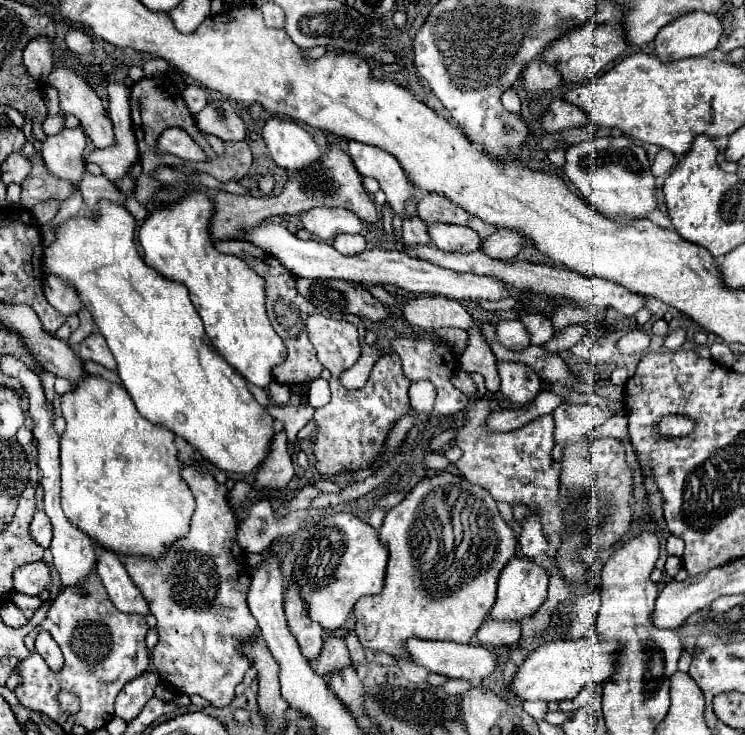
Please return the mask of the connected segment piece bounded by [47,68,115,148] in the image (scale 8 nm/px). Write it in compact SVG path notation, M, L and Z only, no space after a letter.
M55 68L51 72L51 76L47 78L49 86L55 86L59 90L59 100L61 100L61 110L65 114L73 114L79 118L81 128L85 130L87 138L95 144L95 148L109 148L111 144L115 144L115 134L113 134L113 122L109 118L109 114L105 112L99 96L93 92L93 88L89 86L87 78L81 76L79 72L75 72L73 68Z

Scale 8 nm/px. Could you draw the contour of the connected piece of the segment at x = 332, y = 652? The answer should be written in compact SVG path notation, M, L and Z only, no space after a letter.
M329 636L323 644L323 650L321 650L321 656L317 660L317 666L315 666L315 672L319 676L329 676L331 672L337 672L339 668L345 668L349 664L349 652L347 652L347 646L341 638L333 638Z

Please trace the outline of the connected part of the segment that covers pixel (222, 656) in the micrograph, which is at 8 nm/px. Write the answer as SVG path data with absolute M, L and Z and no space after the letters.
M193 466L183 468L183 480L189 484L197 500L189 534L163 560L123 556L123 566L127 568L131 580L147 598L151 614L157 618L159 642L151 658L161 680L167 682L167 686L177 690L179 694L187 694L187 696L197 694L207 702L211 702L211 706L223 708L231 704L235 696L233 692L235 686L243 680L245 672L251 668L249 660L237 650L237 646L245 640L257 638L261 632L245 600L251 584L251 576L245 570L247 568L245 552L237 544L237 516L227 502L229 492L225 484L217 484L209 472L199 472Z

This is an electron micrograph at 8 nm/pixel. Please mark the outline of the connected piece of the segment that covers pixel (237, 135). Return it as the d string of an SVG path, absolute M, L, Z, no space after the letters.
M213 100L209 102L197 116L199 128L207 134L219 136L221 140L243 140L245 138L245 124L237 116L233 104L229 100Z

